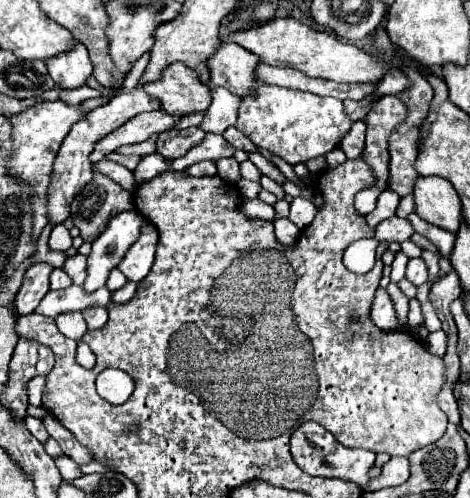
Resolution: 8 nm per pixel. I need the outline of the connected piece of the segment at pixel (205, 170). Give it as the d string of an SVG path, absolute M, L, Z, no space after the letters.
M202 161L202 163L192 165L192 167L190 167L190 169L186 169L184 173L186 173L186 175L190 175L190 177L204 177L204 175L214 177L214 175L217 174L217 168L212 161Z

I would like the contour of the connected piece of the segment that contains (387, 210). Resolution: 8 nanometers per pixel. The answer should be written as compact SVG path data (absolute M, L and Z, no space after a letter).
M387 188L378 197L376 208L370 215L366 215L366 221L372 229L376 229L384 219L390 219L396 215L396 209L398 209L398 203L400 203L400 195L396 191Z

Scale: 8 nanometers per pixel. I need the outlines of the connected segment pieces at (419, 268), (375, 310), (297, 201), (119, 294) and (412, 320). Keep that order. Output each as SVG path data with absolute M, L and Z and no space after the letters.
M418 257L418 259L410 259L408 269L406 269L406 279L412 281L414 285L422 285L428 281L428 269L426 263Z
M378 287L370 315L372 315L372 321L376 323L376 327L382 329L382 331L394 331L398 327L398 317L396 317L396 311L394 311L394 303L392 303L386 289Z
M296 197L290 203L290 212L288 218L300 227L304 229L306 225L312 223L318 207L316 207L310 199L305 199L302 197Z
M128 281L122 289L118 289L118 291L112 293L112 301L114 303L128 303L134 297L134 293L136 293L136 285L132 281Z
M415 298L409 301L409 313L407 325L409 328L418 328L424 323L424 317L422 315L421 305Z

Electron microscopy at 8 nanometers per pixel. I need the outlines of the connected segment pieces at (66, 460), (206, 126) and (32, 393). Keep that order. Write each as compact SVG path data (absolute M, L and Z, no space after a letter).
M66 455L56 459L56 467L60 469L60 475L62 475L62 479L66 479L66 481L74 481L74 479L82 477L80 467L78 467L70 457L66 457Z
M216 85L210 87L210 95L212 95L212 105L206 109L206 117L200 129L204 129L206 133L224 133L230 125L236 123L242 97Z
M34 377L30 383L28 383L28 401L30 405L36 405L36 407L42 407L42 393L46 389L46 377Z

